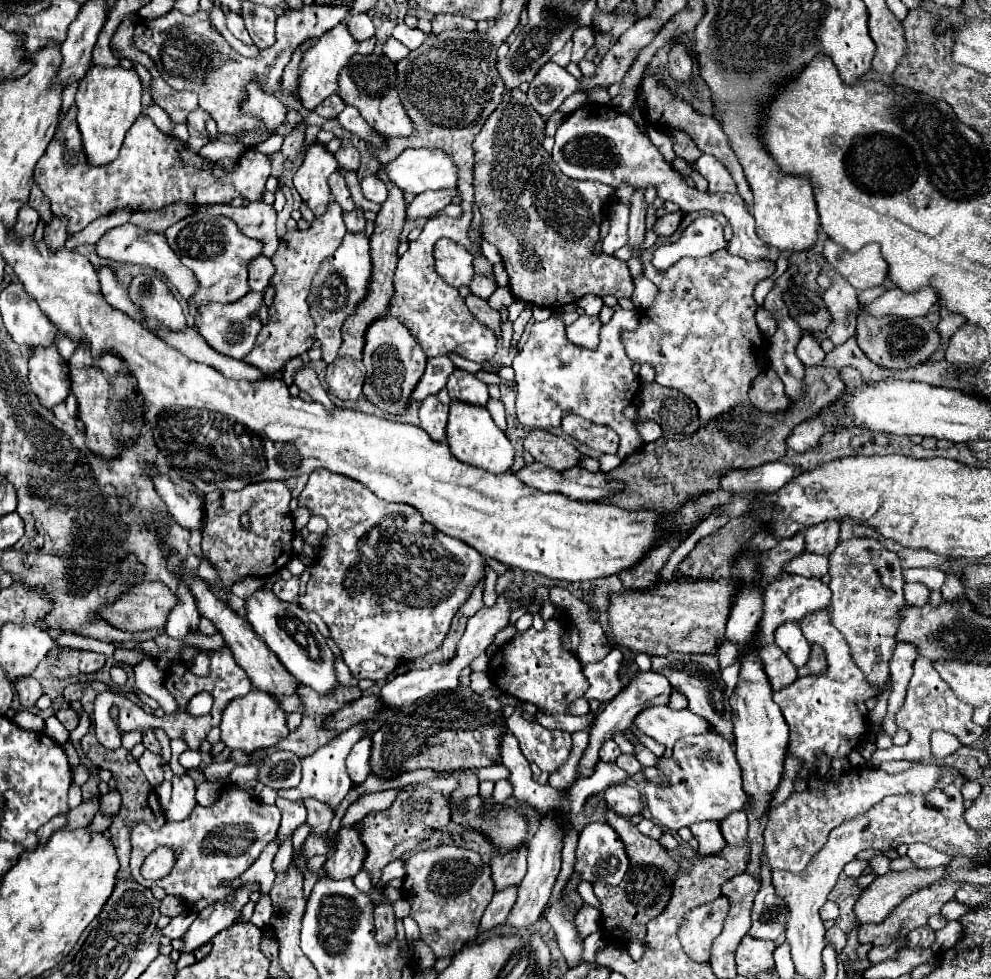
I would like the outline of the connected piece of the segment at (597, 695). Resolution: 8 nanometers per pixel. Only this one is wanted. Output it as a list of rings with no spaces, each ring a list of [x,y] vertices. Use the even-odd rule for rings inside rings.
[[[614,648],[606,658],[602,658],[600,662],[594,664],[586,664],[584,666],[584,676],[590,682],[588,692],[584,694],[584,698],[588,700],[598,700],[598,702],[608,702],[612,700],[620,690],[622,690],[622,682],[618,678],[619,666],[623,662],[624,656],[622,650]]]

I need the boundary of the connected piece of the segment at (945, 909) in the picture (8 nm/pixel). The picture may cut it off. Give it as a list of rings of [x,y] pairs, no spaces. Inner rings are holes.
[[[950,900],[950,902],[946,902],[946,906],[942,906],[940,914],[942,914],[946,920],[960,920],[960,916],[966,914],[968,910],[970,910],[970,908],[958,904],[956,900]]]

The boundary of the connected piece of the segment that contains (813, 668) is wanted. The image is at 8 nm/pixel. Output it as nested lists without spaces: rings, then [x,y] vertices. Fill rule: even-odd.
[[[812,646],[812,654],[808,658],[808,664],[802,666],[798,670],[800,676],[808,676],[808,674],[818,674],[818,672],[824,672],[826,670],[826,658],[824,658],[824,652],[820,646]]]

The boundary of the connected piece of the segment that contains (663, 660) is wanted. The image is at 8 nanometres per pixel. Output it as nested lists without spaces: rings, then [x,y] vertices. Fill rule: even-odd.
[[[668,654],[668,656],[654,656],[652,658],[652,670],[664,674],[670,684],[682,692],[688,698],[688,710],[698,714],[710,724],[710,732],[726,738],[728,742],[734,742],[732,734],[732,710],[728,704],[728,698],[732,694],[730,688],[726,688],[724,680],[718,672],[718,662],[712,654]]]

